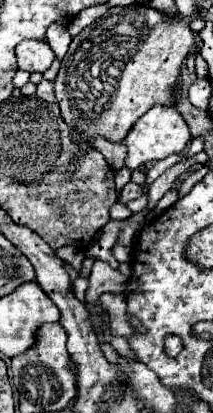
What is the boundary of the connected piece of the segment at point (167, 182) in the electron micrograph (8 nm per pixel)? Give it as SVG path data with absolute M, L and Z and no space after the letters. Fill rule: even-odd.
M182 159L180 163L176 163L172 169L168 169L164 175L160 175L160 177L148 187L148 199L150 199L150 201L148 201L148 209L150 209L150 211L156 207L158 199L172 187L174 179L176 179L180 173L184 173L190 165L192 165L192 159Z

